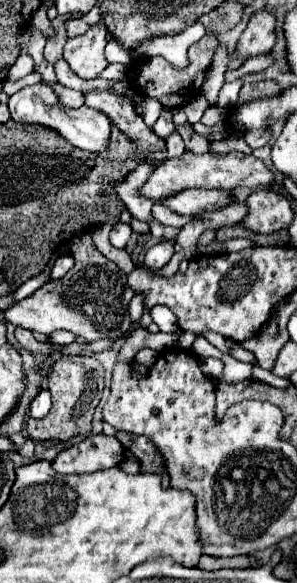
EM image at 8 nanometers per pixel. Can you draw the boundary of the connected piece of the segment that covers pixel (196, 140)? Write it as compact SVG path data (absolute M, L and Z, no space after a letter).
M178 128L178 132L182 134L182 138L184 138L184 142L186 142L186 148L190 150L190 152L208 152L208 140L204 138L204 136L200 136L200 134L196 134L194 130L190 130L190 128Z

